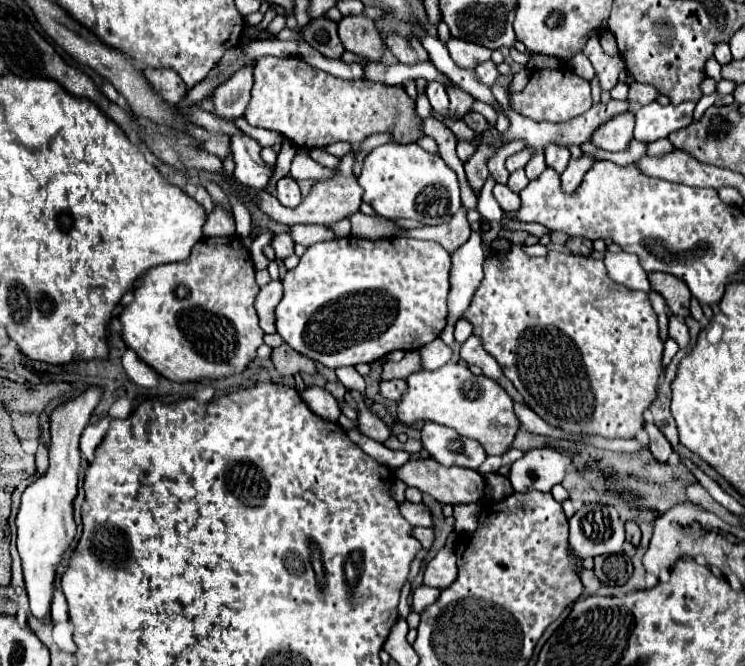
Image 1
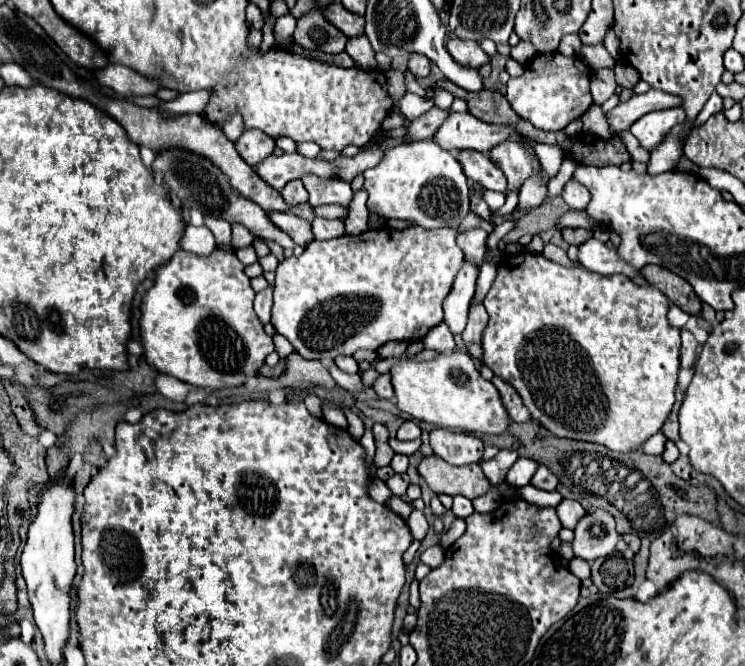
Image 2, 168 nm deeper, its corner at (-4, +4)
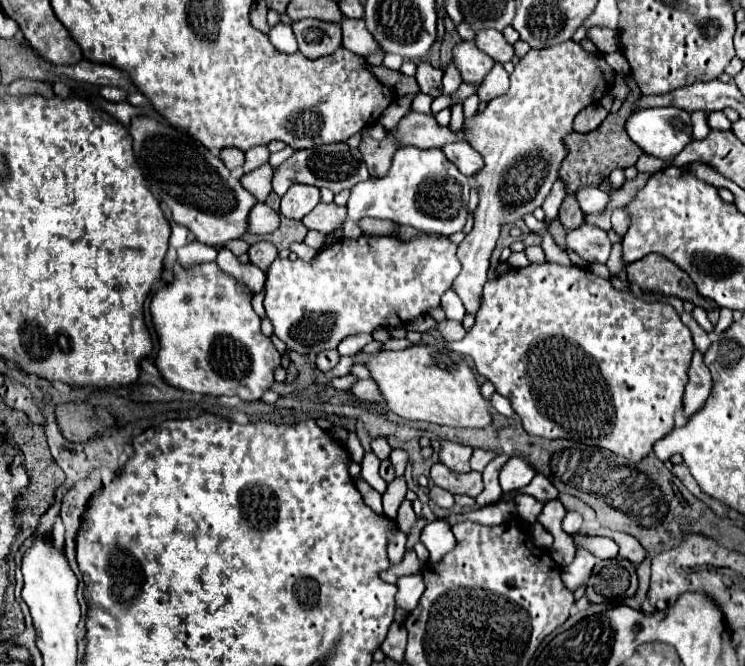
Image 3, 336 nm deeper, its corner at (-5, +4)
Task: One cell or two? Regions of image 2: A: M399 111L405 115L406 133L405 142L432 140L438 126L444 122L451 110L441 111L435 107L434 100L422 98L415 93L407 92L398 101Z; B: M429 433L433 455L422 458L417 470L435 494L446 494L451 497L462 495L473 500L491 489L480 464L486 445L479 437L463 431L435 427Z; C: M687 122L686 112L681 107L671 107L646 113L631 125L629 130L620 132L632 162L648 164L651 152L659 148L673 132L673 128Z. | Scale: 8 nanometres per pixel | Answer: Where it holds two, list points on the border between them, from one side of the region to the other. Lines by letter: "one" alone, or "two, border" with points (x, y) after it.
A: two, border (434, 106), (417, 115), (412, 120), (407, 121)
B: two, border (433, 454), (455, 465), (472, 462), (479, 463)
C: two, border (629, 129), (629, 132), (636, 140), (650, 152)

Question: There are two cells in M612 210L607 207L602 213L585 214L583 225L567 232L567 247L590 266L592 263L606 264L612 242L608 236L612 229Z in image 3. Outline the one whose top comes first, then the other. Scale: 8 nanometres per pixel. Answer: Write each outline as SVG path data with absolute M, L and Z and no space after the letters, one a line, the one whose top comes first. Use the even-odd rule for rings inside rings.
M607 207L602 213L598 214L585 214L584 222L596 226L600 226L605 232L609 232L612 229L612 223L610 217L612 215L612 210Z
M586 222L567 232L566 243L568 249L577 253L588 266L592 263L606 264L612 249L608 232Z

